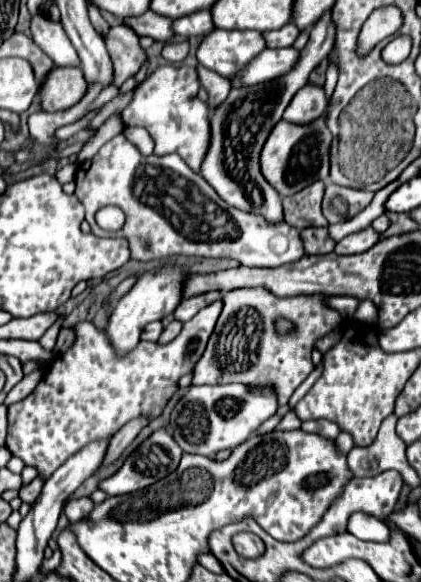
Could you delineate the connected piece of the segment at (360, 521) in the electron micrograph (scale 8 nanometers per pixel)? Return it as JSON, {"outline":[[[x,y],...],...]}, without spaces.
{"outline":[[[354,512],[348,518],[348,532],[360,540],[372,540],[372,542],[386,542],[390,534],[386,522],[364,512]]]}

